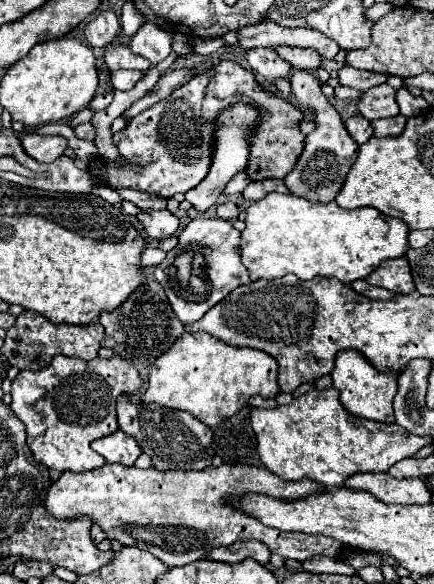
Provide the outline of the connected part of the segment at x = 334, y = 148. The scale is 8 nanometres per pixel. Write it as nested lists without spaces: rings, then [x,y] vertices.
[[[297,71],[291,77],[291,87],[293,93],[301,105],[301,109],[309,109],[313,113],[313,123],[315,129],[305,137],[305,147],[303,153],[299,155],[297,165],[293,167],[291,173],[287,173],[287,177],[283,179],[287,189],[293,195],[299,195],[303,199],[309,201],[321,201],[321,203],[329,203],[335,199],[335,195],[339,193],[339,189],[345,183],[345,177],[349,173],[349,169],[353,167],[357,153],[359,153],[359,145],[355,143],[355,139],[347,133],[337,109],[329,103],[329,99],[321,93],[321,83],[315,79],[315,75],[307,73],[307,71]]]

